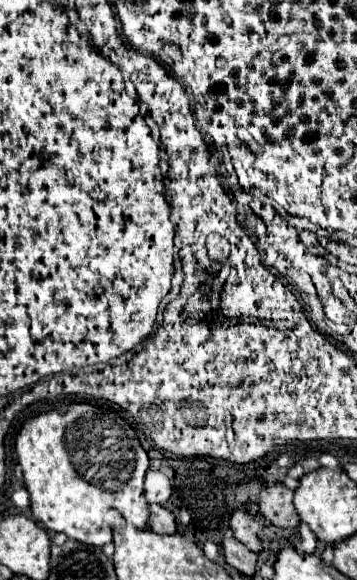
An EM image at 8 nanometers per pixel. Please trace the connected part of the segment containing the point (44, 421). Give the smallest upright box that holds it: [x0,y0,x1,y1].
[16,403,150,547]

